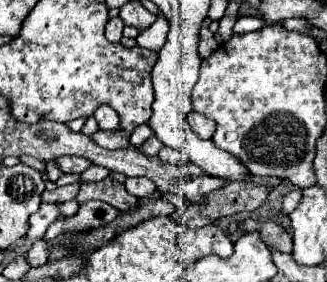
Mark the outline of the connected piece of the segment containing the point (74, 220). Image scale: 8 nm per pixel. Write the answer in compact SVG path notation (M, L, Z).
M84 202L80 204L80 210L74 216L53 222L46 231L44 239L54 240L65 231L82 232L86 228L96 228L96 226L112 222L116 216L118 212L104 202Z

